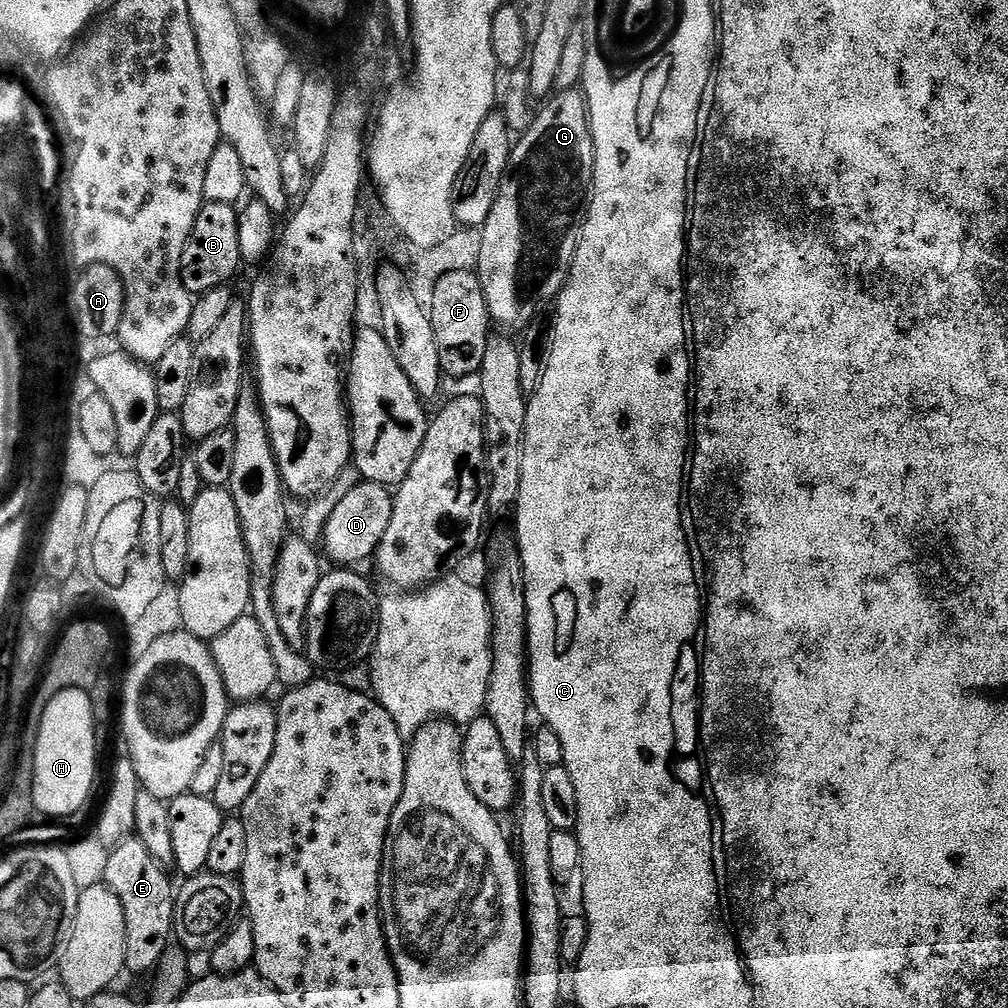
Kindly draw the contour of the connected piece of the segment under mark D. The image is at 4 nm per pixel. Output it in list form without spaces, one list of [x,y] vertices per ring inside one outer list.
[[[353,483],[347,494],[340,497],[338,506],[334,506],[334,514],[330,514],[323,521],[323,555],[328,555],[336,566],[360,566],[356,564],[363,560],[371,561],[386,534],[386,526],[390,526],[393,499],[393,493],[385,485]]]

